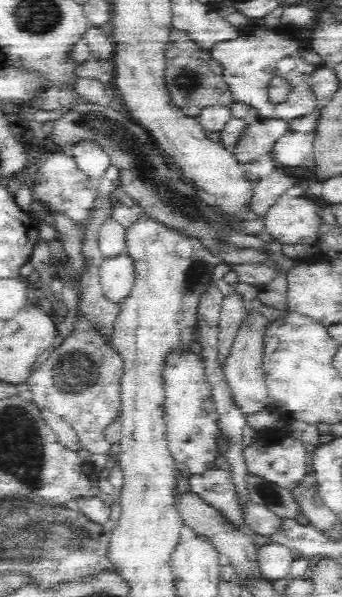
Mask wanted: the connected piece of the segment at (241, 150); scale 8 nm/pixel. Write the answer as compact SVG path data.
M259 118L249 121L233 150L237 160L248 163L269 153L274 143L289 132L287 124L280 119Z

